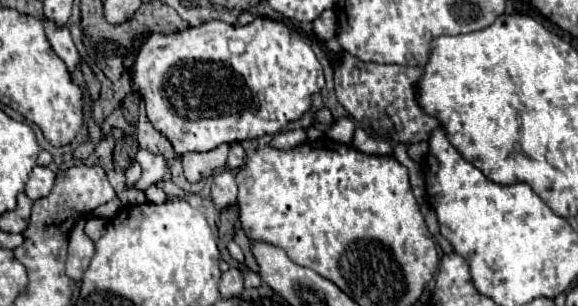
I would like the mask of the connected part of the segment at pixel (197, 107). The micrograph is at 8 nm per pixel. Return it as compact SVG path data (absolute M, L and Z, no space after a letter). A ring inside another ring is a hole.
M255 18L241 28L225 22L205 22L169 36L151 34L133 66L133 88L145 100L147 118L167 136L179 156L185 152L209 152L223 142L231 144L261 138L263 134L277 134L289 122L309 112L311 96L323 86L323 68L311 46L303 38L291 36L291 30L283 22L271 18Z

